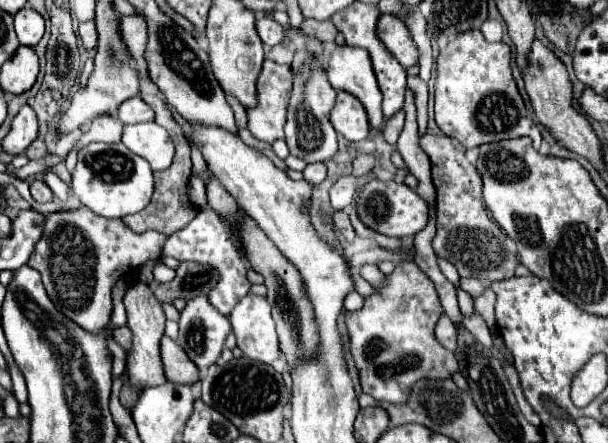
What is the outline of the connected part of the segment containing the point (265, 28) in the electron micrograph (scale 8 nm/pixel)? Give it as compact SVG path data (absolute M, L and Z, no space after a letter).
M262 15L256 19L256 29L266 47L274 47L284 39L284 27L276 23L270 15Z

